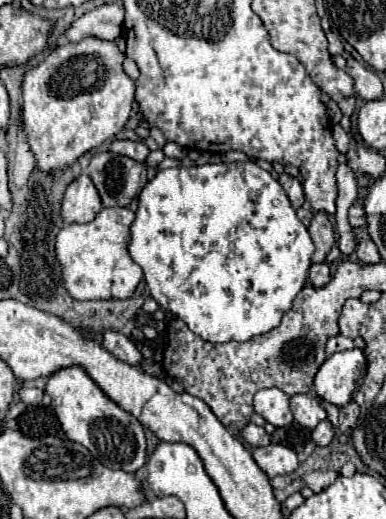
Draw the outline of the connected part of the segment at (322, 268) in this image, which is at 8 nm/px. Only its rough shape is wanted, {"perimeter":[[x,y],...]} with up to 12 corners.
{"perimeter":[[313,263],[309,283],[323,287],[331,279],[327,263]]}

